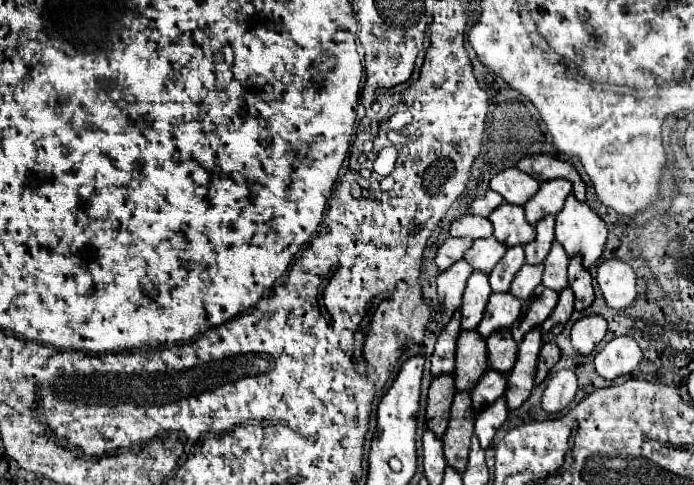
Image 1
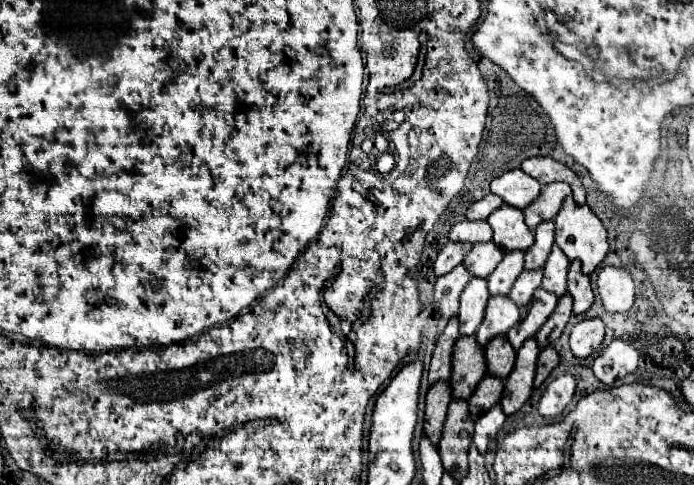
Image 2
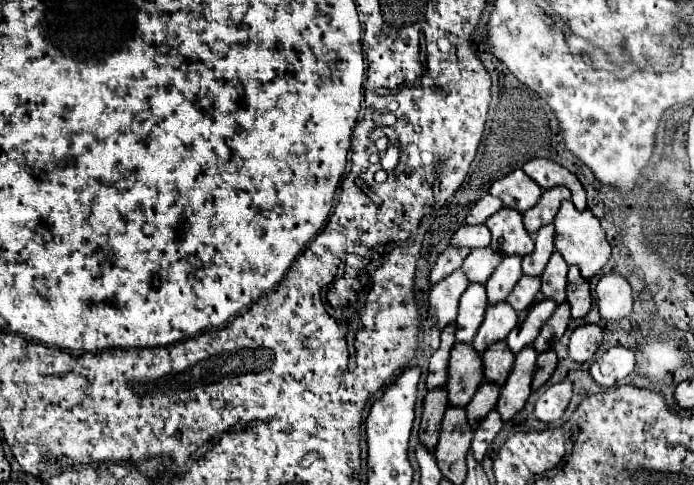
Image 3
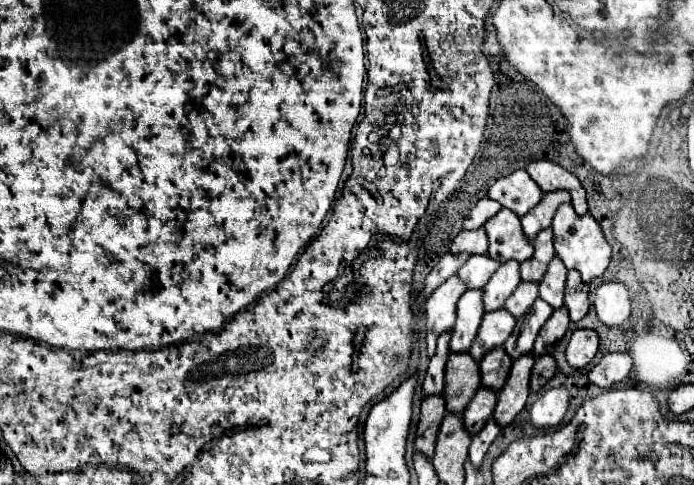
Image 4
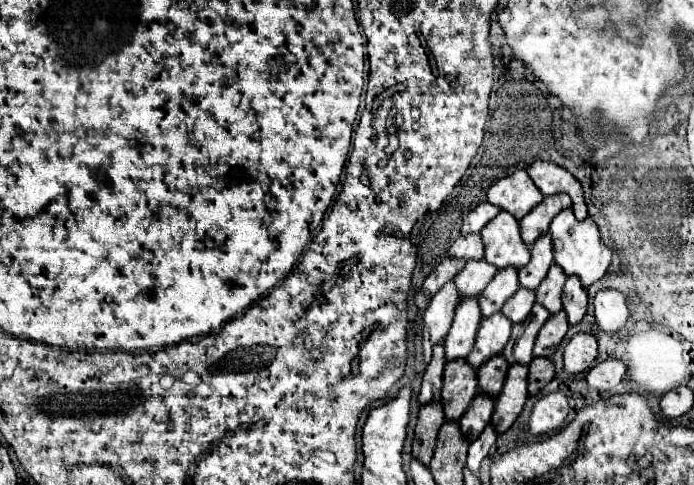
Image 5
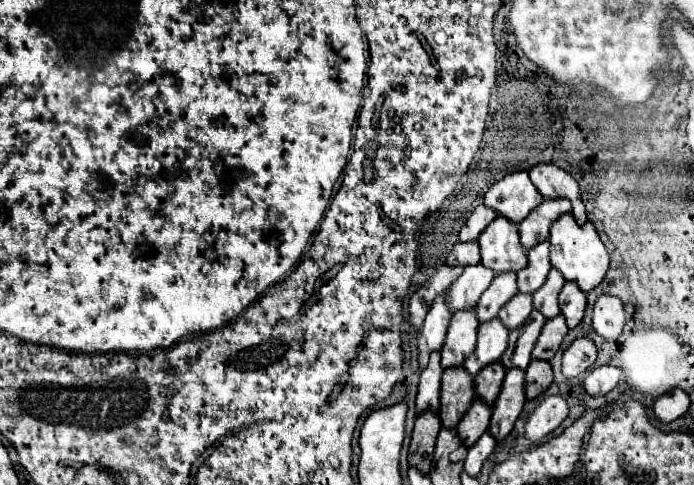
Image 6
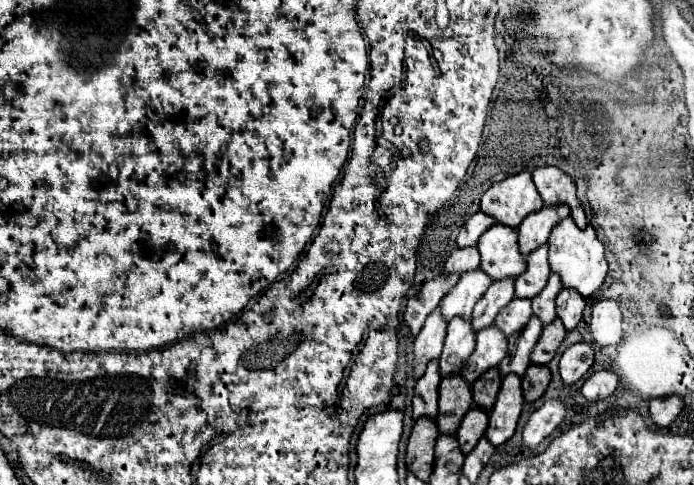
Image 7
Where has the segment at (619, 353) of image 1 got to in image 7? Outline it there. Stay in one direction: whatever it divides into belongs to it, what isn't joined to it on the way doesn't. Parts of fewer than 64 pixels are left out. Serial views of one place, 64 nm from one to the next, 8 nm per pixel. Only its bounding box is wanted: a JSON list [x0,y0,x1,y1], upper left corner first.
[582,370,618,402]

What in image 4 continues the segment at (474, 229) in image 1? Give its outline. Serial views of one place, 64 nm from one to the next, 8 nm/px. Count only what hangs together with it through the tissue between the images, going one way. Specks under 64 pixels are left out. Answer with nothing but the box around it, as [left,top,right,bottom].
[450,228,488,254]

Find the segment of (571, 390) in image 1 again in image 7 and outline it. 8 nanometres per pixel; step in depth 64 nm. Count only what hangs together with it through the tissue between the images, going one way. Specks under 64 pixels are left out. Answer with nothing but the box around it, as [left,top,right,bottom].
[522,400,566,448]

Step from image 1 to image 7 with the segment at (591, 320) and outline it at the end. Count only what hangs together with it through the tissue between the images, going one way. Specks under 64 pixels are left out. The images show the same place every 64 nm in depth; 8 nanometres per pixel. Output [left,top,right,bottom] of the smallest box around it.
[560,344,594,384]

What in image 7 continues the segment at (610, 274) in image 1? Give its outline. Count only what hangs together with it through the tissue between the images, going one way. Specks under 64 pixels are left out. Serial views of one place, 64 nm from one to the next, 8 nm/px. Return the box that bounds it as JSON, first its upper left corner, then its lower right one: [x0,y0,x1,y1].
[590,300,622,348]

